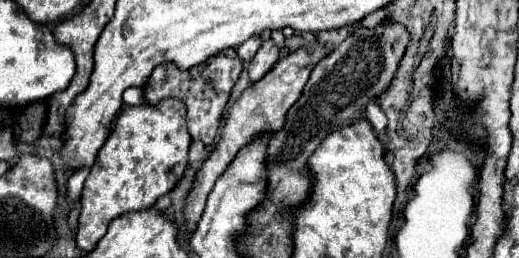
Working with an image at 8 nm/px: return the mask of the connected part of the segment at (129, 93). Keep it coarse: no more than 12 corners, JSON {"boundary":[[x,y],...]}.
{"boundary":[[127,89],[123,93],[125,105],[145,103],[143,89]]}

